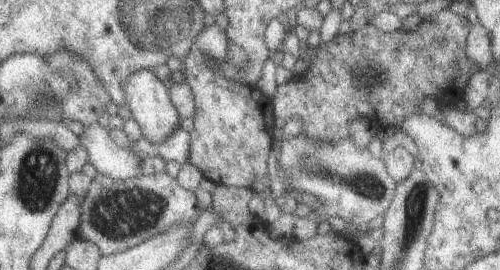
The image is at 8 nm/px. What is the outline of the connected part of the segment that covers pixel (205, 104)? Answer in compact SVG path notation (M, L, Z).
M216 24L205 25L186 55L181 59L184 65L183 79L192 92L194 115L190 127L188 161L200 170L203 177L214 184L250 188L253 181L266 175L266 161L273 138L273 120L269 97L260 94L251 86L240 85L226 77L220 77L207 67L204 56L216 61L225 59L227 39Z

